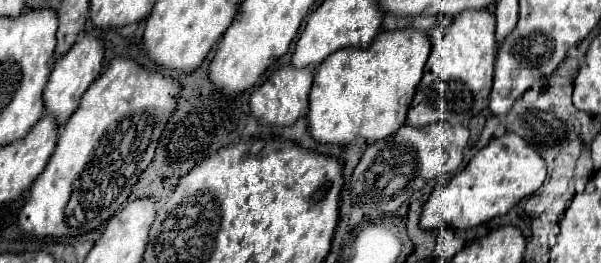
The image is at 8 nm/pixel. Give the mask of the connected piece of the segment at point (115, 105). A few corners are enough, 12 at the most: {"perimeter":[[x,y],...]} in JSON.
{"perimeter":[[114,58],[18,214],[100,228],[152,162],[178,82]]}

